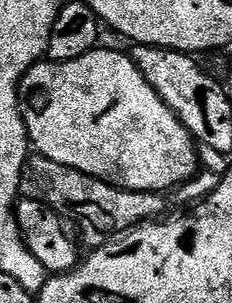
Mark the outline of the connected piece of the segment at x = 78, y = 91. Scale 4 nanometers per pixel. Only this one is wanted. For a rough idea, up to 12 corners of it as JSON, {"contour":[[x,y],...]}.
{"contour":[[128,52],[42,59],[21,81],[32,148],[118,189],[199,169]]}

